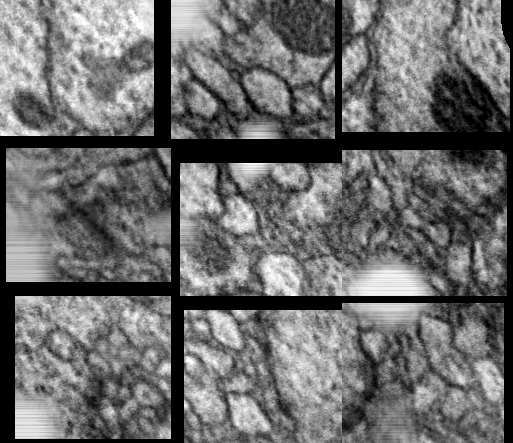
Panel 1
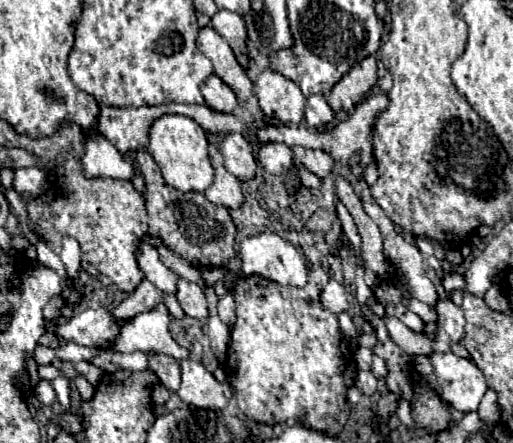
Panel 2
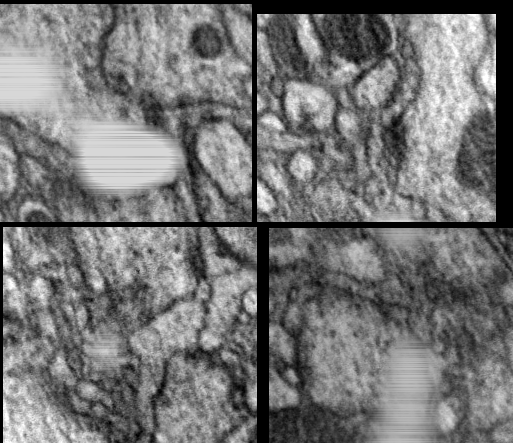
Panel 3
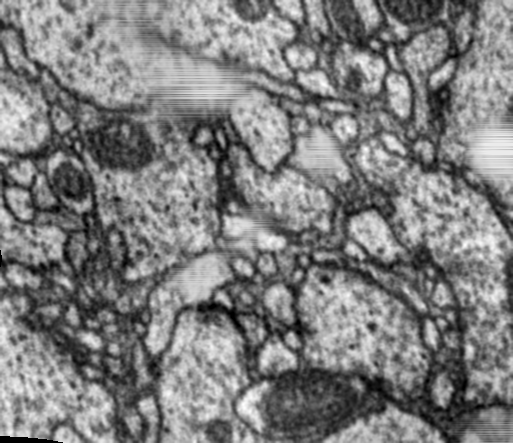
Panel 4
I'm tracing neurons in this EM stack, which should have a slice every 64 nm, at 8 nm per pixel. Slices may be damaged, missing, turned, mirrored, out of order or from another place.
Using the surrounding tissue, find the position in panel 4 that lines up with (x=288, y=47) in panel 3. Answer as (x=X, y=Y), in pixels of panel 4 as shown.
(x=340, y=6)

